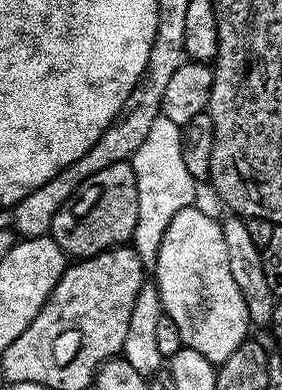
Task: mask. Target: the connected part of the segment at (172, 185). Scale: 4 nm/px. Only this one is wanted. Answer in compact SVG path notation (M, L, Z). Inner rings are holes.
M157 117L151 131L147 134L147 139L143 139L139 151L131 159L133 170L135 171L135 183L139 187L139 223L135 223L131 248L139 255L141 262L147 267L153 267L159 255L160 245L163 243L164 232L168 229L168 224L175 215L184 208L192 206L197 201L198 182L193 179L187 171L186 164L183 163L183 143L182 126L171 123L171 119Z

